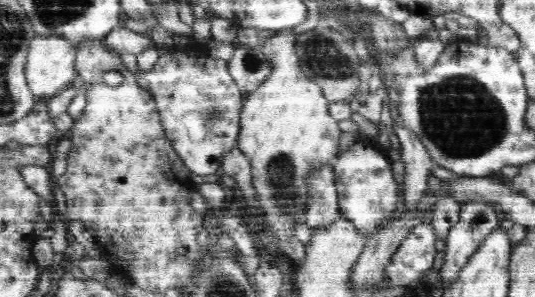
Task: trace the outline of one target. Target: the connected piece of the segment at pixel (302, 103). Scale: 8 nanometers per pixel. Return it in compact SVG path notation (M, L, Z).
M239 28L237 30L237 37L235 38L235 42L239 42L242 46L248 46L259 54L267 56L266 60L269 60L269 63L271 64L272 74L270 74L270 76L268 76L268 78L266 78L254 92L245 95L241 110L241 128L238 133L236 148L250 160L253 186L257 192L256 199L259 203L259 213L265 217L268 225L271 226L269 228L272 235L279 240L280 244L281 239L294 238L294 234L296 234L296 226L301 226L306 223L306 199L307 192L309 191L306 179L310 178L312 172L320 170L326 165L330 158L338 155L338 148L340 148L341 136L343 133L338 127L338 122L329 114L330 103L323 96L323 91L318 87L318 84L315 84L312 80L308 80L307 76L304 76L303 72L300 72L298 68L298 58L295 56L294 52L295 36L294 32L290 31L290 29L271 32L268 30L260 30L258 28Z

